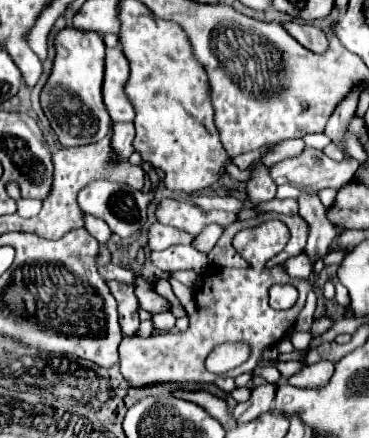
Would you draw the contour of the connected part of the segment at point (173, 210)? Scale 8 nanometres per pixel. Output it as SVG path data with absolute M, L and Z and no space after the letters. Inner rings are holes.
M162 199L156 207L156 219L164 225L182 229L190 235L198 235L204 227L210 223L218 223L222 229L226 229L230 223L238 221L236 213L226 213L226 211L202 211L196 205L182 203L176 199Z

